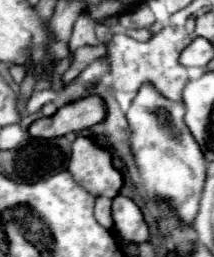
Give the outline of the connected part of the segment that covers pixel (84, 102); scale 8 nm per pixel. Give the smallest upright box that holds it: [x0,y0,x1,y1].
[27,95,105,139]

